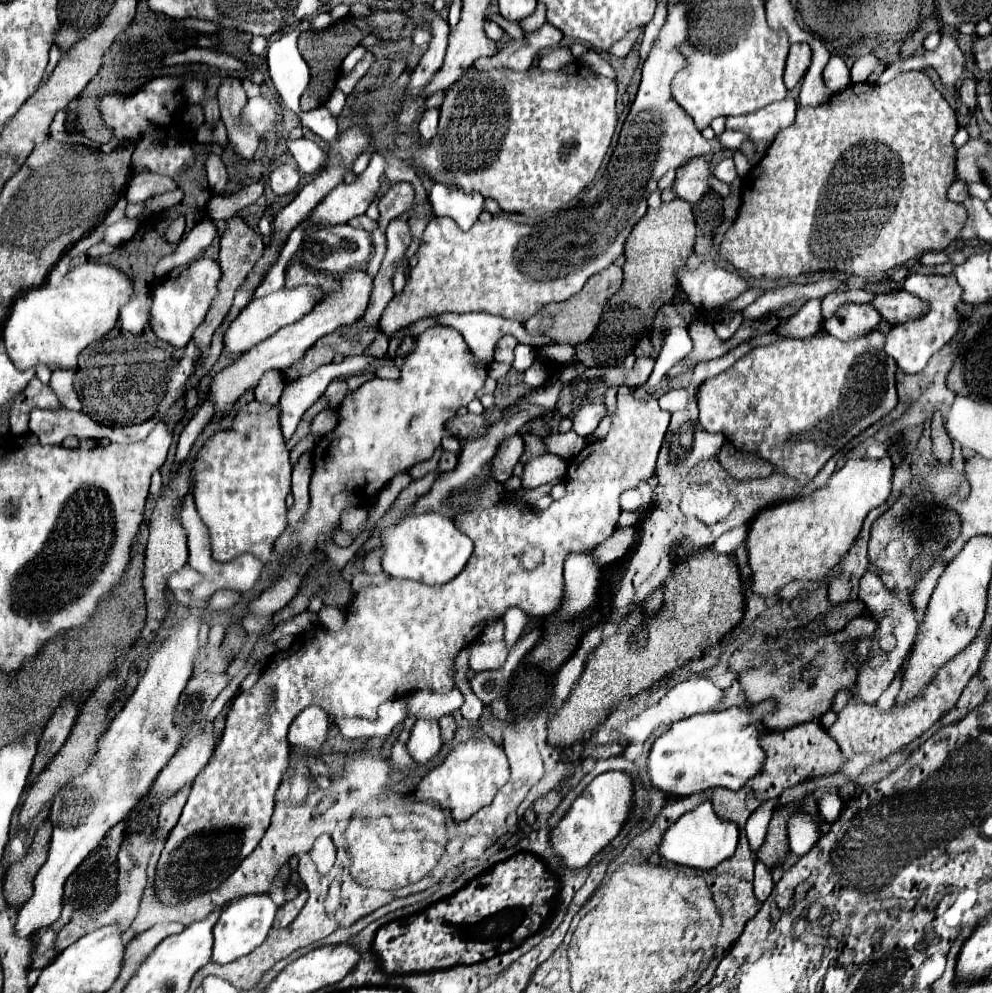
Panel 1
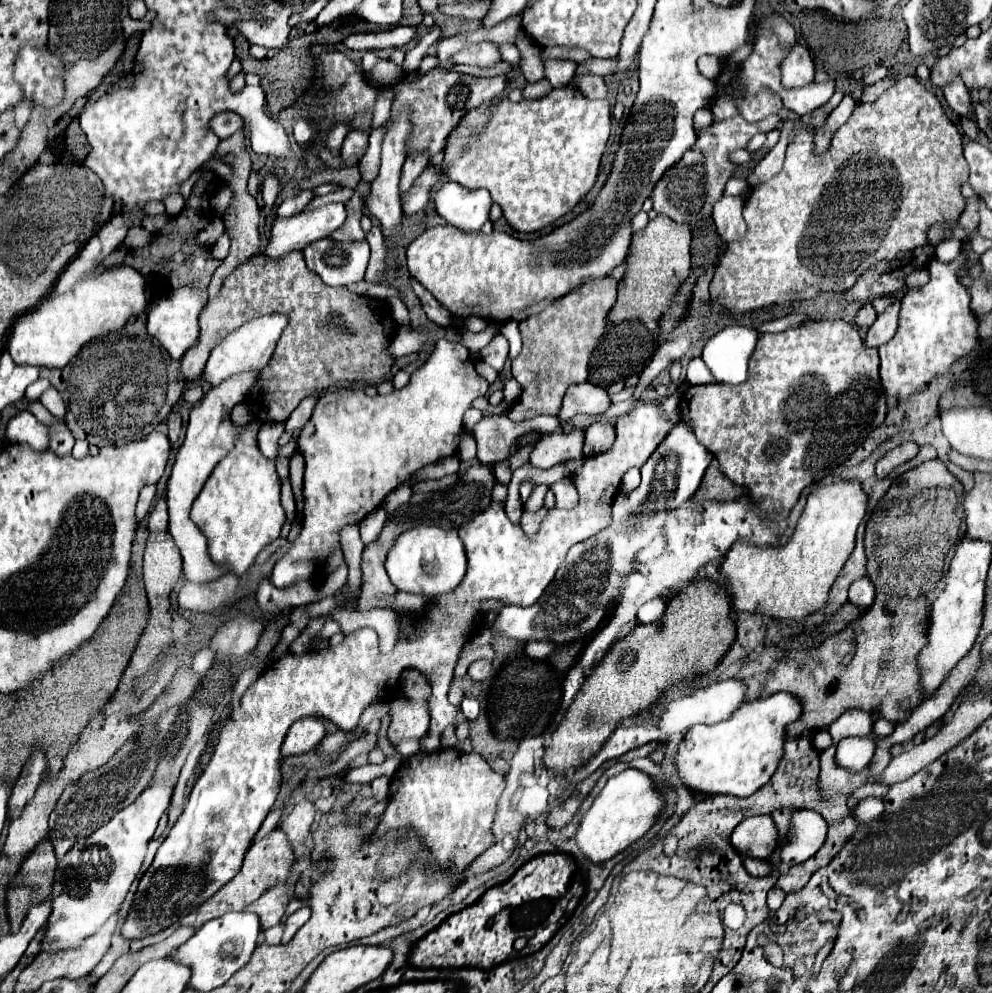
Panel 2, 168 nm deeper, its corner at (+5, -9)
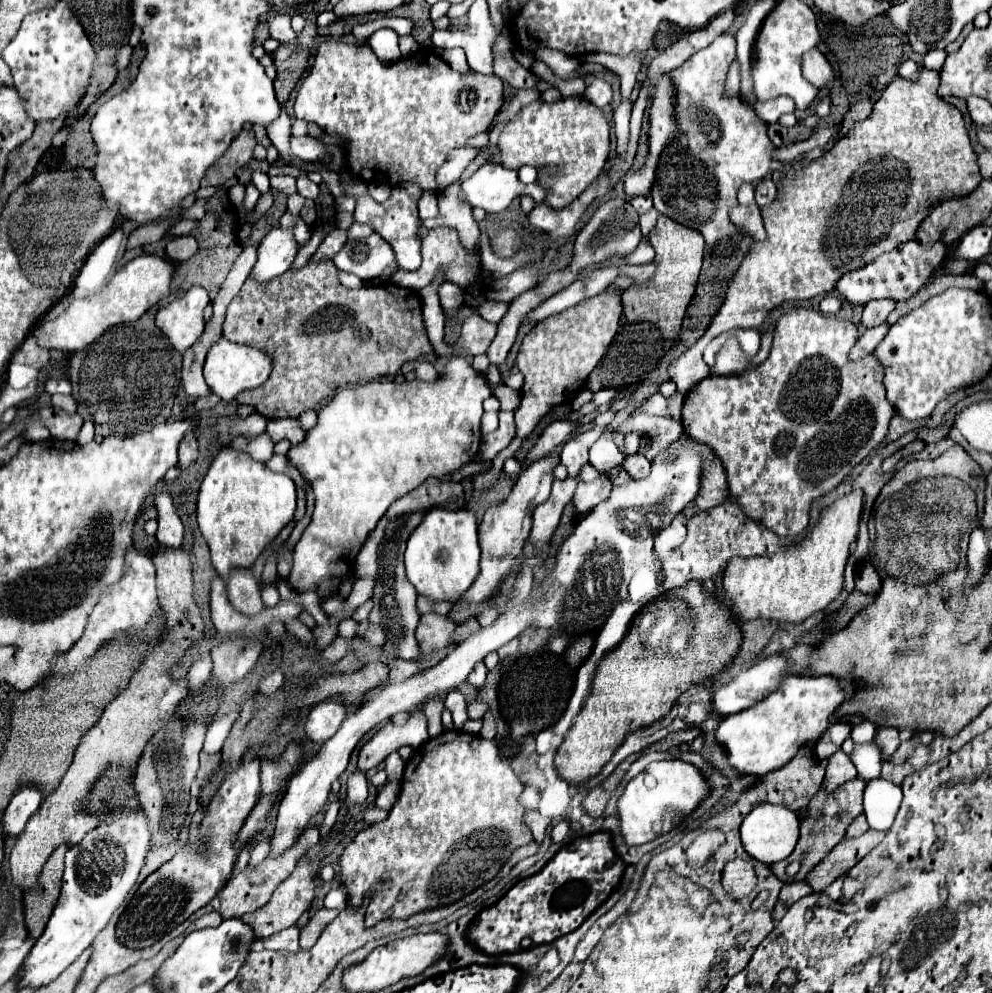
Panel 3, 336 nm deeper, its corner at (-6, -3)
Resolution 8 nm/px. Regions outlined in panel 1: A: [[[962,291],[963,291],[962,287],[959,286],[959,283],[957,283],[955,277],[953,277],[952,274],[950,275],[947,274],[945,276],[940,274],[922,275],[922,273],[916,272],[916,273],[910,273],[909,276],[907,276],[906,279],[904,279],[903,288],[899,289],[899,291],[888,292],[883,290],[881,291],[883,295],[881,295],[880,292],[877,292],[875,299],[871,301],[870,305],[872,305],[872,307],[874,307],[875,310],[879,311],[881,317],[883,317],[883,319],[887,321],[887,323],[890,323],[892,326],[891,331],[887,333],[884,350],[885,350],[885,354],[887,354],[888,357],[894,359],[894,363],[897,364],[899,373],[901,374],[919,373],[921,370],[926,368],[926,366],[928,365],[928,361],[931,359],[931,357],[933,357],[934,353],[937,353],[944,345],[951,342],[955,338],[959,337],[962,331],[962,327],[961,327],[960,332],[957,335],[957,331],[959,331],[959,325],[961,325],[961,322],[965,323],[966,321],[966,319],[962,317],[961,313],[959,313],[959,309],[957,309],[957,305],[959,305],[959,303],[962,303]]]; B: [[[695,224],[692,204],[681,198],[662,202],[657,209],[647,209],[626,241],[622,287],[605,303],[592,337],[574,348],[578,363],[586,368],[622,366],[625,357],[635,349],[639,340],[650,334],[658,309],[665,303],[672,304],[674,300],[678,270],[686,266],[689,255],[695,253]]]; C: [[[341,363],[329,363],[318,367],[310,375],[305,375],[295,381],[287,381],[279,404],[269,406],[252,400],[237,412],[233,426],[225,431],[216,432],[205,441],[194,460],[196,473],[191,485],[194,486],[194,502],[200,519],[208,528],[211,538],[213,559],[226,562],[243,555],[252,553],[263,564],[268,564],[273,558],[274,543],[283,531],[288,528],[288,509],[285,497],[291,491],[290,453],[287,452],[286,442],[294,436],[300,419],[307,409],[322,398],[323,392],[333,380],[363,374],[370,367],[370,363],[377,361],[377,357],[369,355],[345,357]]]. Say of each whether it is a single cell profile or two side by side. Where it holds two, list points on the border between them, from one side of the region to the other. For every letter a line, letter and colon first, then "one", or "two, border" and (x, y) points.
A: two, border (903, 288), (918, 296), (927, 305), (926, 313), (892, 326)
B: one
C: two, border (278, 405), (278, 425), (285, 442)

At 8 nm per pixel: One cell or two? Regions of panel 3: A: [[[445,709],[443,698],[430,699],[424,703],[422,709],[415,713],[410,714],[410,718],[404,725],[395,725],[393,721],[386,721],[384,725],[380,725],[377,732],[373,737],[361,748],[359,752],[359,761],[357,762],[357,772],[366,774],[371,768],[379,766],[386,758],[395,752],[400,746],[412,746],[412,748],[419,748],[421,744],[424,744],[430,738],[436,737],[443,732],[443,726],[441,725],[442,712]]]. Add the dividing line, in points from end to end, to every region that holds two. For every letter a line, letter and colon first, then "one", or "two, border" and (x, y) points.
A: two, border (421, 709), (426, 718), (426, 730), (430, 737)

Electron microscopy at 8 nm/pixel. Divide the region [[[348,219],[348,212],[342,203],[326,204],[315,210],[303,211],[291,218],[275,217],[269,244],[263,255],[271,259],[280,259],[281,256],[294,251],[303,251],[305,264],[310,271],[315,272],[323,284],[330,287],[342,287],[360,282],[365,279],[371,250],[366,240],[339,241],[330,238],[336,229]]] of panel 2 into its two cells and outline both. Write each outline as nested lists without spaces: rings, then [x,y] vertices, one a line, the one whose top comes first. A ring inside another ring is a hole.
[[[342,203],[326,204],[315,210],[303,211],[291,218],[275,217],[272,226],[272,234],[269,237],[269,244],[265,248],[263,255],[271,259],[280,259],[281,256],[294,251],[303,251],[306,246],[310,246],[316,240],[323,240],[329,238],[336,229],[340,229],[341,226],[348,219],[348,212],[345,205]]]
[[[316,240],[303,250],[306,266],[323,284],[342,287],[365,279],[371,250],[366,240]]]

